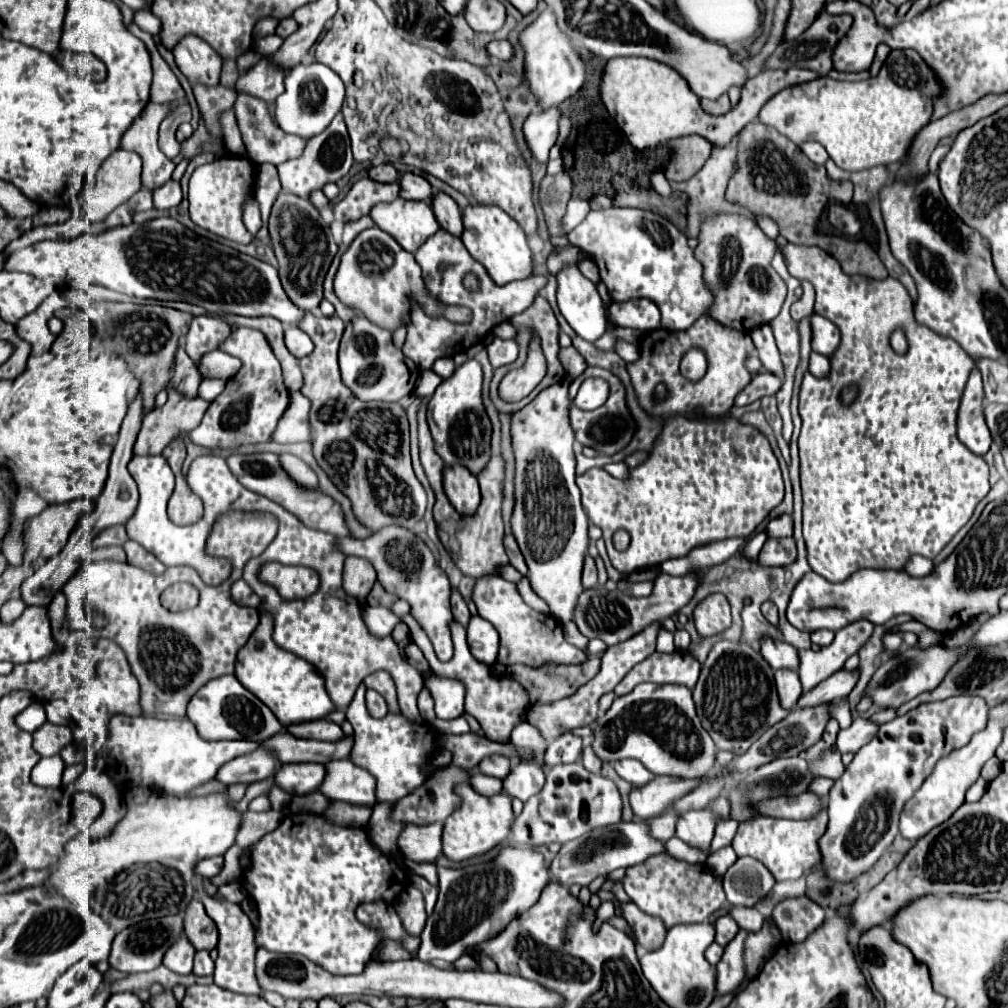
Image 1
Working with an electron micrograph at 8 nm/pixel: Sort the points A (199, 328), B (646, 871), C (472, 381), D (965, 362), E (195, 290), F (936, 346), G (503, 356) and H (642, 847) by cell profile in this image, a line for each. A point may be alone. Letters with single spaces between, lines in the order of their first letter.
A
B
C
D F
E
G
H

